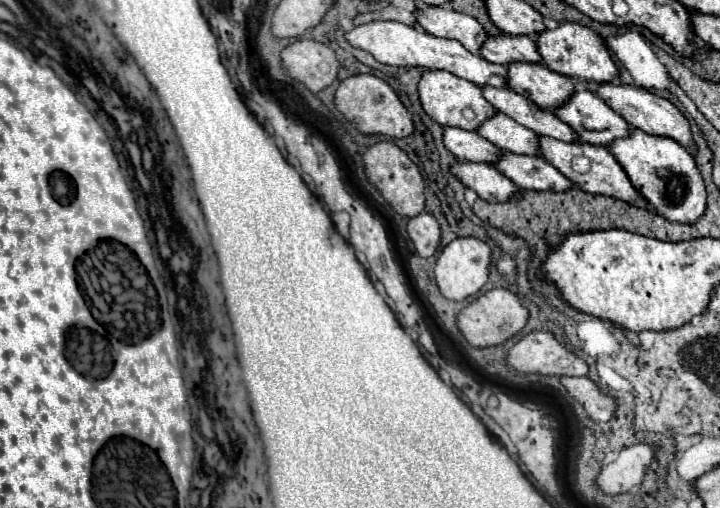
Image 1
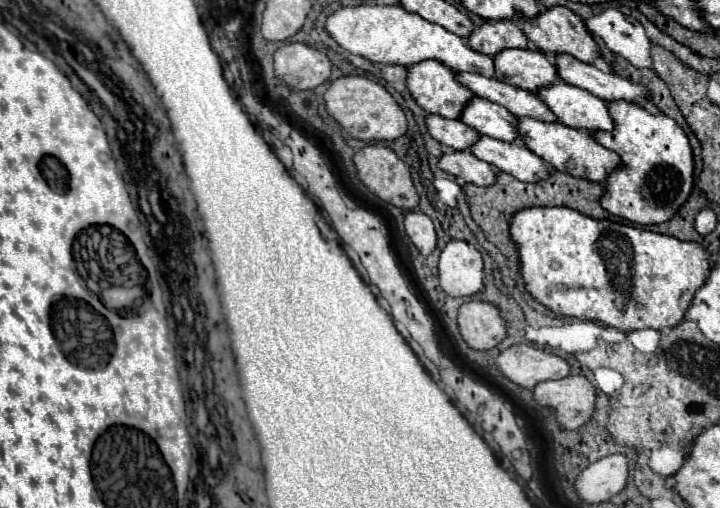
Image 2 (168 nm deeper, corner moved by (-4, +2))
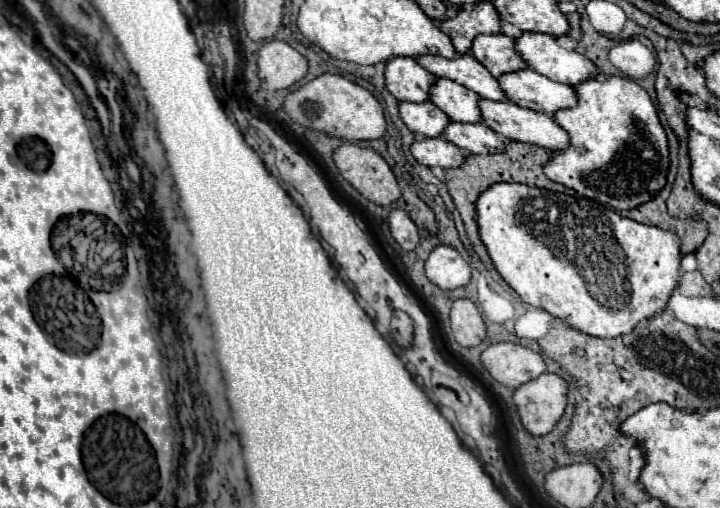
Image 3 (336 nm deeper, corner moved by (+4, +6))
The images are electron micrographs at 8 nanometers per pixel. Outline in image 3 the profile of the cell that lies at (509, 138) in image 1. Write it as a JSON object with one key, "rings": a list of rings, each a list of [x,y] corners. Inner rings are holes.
{"rings":[[[438,78],[430,90],[430,100],[454,122],[482,124],[482,112],[478,110],[480,96],[458,82]]]}

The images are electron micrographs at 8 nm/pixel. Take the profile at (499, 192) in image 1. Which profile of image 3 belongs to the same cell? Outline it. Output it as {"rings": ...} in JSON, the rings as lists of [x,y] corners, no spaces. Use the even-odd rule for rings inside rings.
{"rings":[[[426,138],[426,140],[416,140],[412,144],[412,156],[422,164],[422,166],[440,166],[440,168],[454,168],[462,166],[466,162],[464,152],[454,146],[452,142],[446,142],[444,138]]]}

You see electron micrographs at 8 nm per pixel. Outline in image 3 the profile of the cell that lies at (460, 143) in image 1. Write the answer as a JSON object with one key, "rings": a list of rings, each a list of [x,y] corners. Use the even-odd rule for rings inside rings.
{"rings":[[[402,102],[400,116],[416,136],[424,138],[442,136],[442,130],[446,130],[446,126],[450,124],[450,118],[446,118],[446,114],[442,114],[442,110],[438,110],[438,106],[434,106],[432,102]]]}

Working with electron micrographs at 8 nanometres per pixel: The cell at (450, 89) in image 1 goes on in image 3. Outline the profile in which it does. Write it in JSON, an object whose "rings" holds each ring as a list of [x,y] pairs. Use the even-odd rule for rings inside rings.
{"rings":[[[394,58],[386,64],[386,86],[400,102],[428,102],[436,76],[418,64],[416,58]]]}

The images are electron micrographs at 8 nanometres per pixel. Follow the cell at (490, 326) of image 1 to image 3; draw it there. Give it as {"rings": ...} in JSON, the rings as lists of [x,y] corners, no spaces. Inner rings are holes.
{"rings":[[[468,298],[454,300],[450,310],[450,322],[452,334],[460,346],[478,346],[486,338],[486,326],[480,310]]]}

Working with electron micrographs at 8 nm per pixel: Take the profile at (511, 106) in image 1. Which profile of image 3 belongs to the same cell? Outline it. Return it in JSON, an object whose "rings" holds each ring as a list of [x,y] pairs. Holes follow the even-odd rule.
{"rings":[[[468,54],[454,58],[454,60],[448,60],[442,56],[418,56],[416,60],[434,76],[450,78],[450,80],[462,84],[464,88],[474,90],[476,94],[480,94],[486,100],[508,102],[498,80],[476,58],[472,58]]]}

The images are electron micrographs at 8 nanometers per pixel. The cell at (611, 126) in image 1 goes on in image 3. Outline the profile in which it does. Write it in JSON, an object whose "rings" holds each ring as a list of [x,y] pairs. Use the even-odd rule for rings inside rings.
{"rings":[[[532,68],[504,74],[498,82],[510,102],[536,112],[556,114],[558,110],[574,108],[578,104],[578,96],[572,86],[554,82]]]}

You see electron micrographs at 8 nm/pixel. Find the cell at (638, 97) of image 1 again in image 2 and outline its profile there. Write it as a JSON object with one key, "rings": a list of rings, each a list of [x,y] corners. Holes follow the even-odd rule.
{"rings":[[[556,54],[556,70],[560,80],[570,86],[588,90],[590,94],[610,100],[648,100],[648,90],[640,84],[632,84],[614,72],[602,72],[588,62],[580,62],[570,54]]]}

